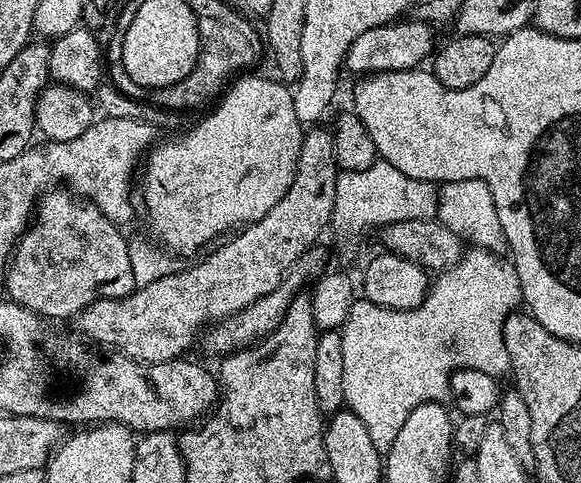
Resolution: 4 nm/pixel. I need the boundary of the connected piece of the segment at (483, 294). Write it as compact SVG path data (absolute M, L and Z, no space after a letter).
M470 248L463 253L462 259L458 261L452 268L441 271L437 275L438 278L429 283L426 299L416 308L411 310L393 310L392 308L384 308L377 306L365 300L356 300L352 304L352 308L348 312L348 316L344 320L344 324L340 328L342 343L344 344L344 403L345 409L351 410L356 416L360 416L360 421L364 424L364 428L368 428L368 437L372 439L372 444L376 444L379 452L386 452L393 441L396 434L403 427L405 420L408 419L409 413L418 405L425 402L439 402L447 397L450 393L450 378L457 370L464 368L476 368L476 372L488 372L488 376L501 379L502 374L509 375L510 353L506 347L504 340L504 324L508 315L517 311L523 305L522 289L520 288L520 280L518 273L514 267L513 261L509 257L501 254L494 254L490 250L479 250Z

